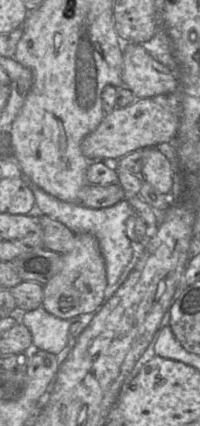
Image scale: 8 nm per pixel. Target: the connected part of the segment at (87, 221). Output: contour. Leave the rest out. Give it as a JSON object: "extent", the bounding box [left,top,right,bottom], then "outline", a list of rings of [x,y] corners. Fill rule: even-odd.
{"extent":[22,177,135,286],"outline":[[[22,177],[35,196],[36,211],[34,213],[43,214],[55,219],[67,226],[74,233],[90,233],[97,238],[105,263],[107,286],[114,286],[131,262],[135,252],[135,246],[126,234],[125,222],[128,217],[135,215],[129,202],[123,199],[110,207],[100,209],[88,208],[77,203],[62,201],[43,191],[30,179]]]}

